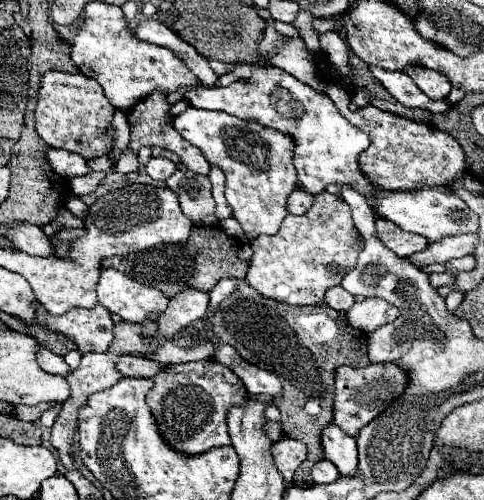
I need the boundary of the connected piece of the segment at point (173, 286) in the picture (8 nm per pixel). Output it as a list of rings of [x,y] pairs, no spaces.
[[[192,226],[190,238],[184,244],[162,244],[148,250],[130,252],[128,256],[112,256],[102,260],[102,268],[116,268],[126,272],[132,280],[142,284],[150,284],[158,288],[166,298],[174,298],[178,292],[186,288],[196,288],[200,292],[210,292],[210,288],[220,278],[244,278],[246,276],[246,262],[236,256],[236,240],[230,240],[222,228],[198,228]]]

